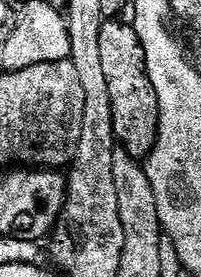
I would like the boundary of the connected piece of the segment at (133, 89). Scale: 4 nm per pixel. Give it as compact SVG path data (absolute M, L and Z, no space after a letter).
M120 18L102 22L99 29L99 58L103 60L103 73L107 76L107 89L111 92L111 117L115 125L117 142L130 154L130 157L144 161L155 149L155 141L159 133L159 97L155 97L155 89L151 85L151 77L147 73L139 33L135 33L132 22L121 22Z

